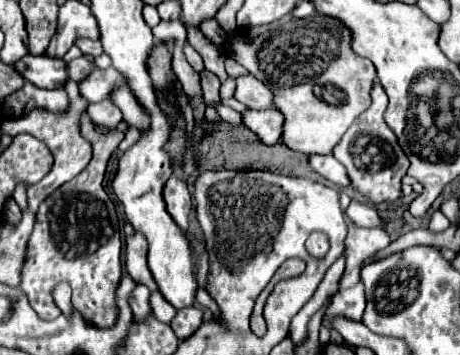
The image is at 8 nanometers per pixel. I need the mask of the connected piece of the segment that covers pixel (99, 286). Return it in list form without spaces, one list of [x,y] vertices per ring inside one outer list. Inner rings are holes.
[[[88,115],[82,119],[84,137],[92,143],[94,155],[88,167],[70,183],[58,187],[39,206],[35,224],[28,241],[28,263],[24,265],[24,279],[20,289],[28,297],[32,309],[42,319],[56,319],[60,309],[52,299],[52,291],[60,281],[68,281],[72,287],[72,305],[80,315],[96,327],[112,327],[118,317],[116,287],[122,279],[120,261],[120,223],[112,199],[106,195],[102,181],[110,155],[118,149],[124,135],[114,131],[110,135],[96,135],[94,123]]]

